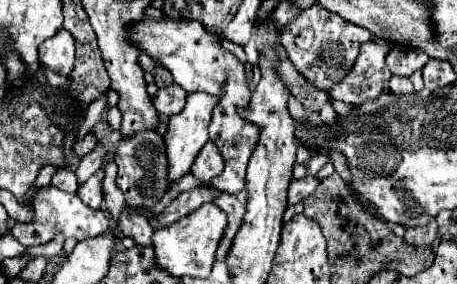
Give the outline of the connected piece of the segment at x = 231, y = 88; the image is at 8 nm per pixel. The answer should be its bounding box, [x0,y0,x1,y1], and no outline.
[127,18,257,194]

